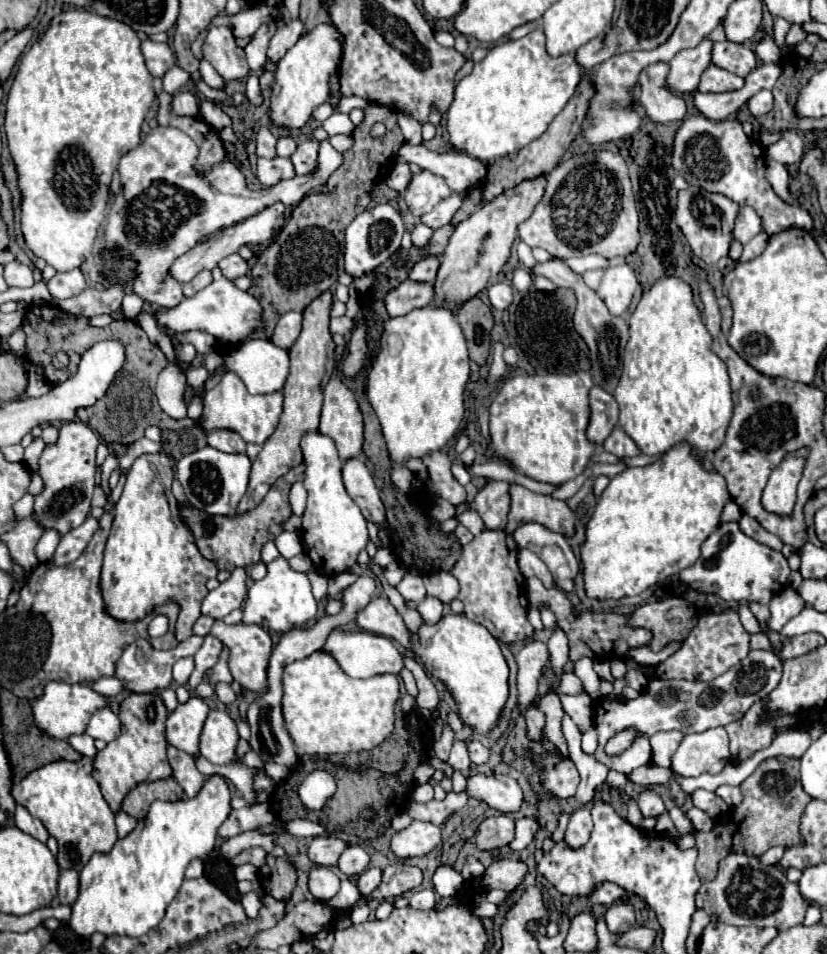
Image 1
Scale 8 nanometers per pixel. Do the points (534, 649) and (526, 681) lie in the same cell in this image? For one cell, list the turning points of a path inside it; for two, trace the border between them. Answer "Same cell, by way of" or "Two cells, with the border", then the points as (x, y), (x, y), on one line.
Same cell, by way of (525, 668)

